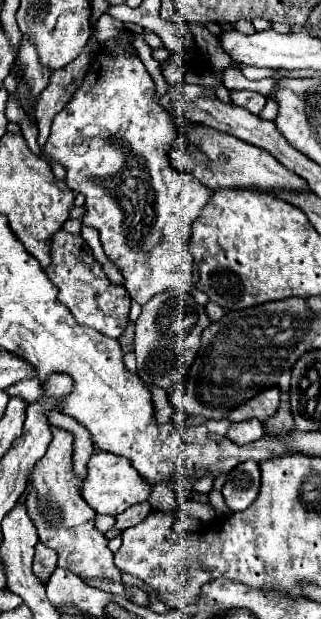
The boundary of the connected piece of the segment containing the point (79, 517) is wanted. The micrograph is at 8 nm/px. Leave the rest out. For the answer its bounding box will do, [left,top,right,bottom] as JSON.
[25,426,121,582]

